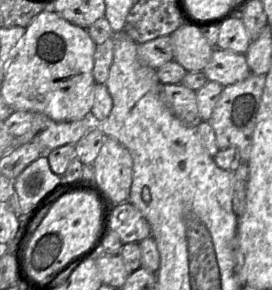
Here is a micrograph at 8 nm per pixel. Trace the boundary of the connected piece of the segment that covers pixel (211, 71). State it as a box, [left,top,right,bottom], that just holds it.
[203,48,252,87]

